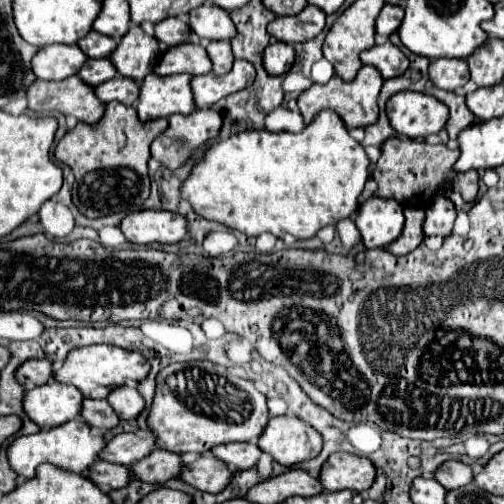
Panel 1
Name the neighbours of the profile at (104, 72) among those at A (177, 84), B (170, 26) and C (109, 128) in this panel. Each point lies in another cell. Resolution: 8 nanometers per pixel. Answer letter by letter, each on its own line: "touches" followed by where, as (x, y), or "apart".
A: apart
B: apart
C: apart

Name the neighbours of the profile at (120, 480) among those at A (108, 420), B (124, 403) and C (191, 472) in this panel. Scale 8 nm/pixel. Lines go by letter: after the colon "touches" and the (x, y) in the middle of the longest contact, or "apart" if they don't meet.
A: apart
B: apart
C: apart

